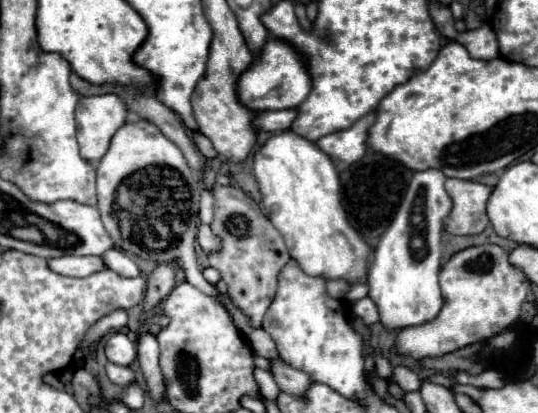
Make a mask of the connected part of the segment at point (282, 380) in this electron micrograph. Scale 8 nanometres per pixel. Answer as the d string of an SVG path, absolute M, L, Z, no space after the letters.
M273 361L271 369L273 369L273 377L275 377L275 383L279 385L279 389L283 393L291 393L293 397L305 397L307 389L313 383L313 379L307 373L293 369L291 365L287 365L283 361Z

